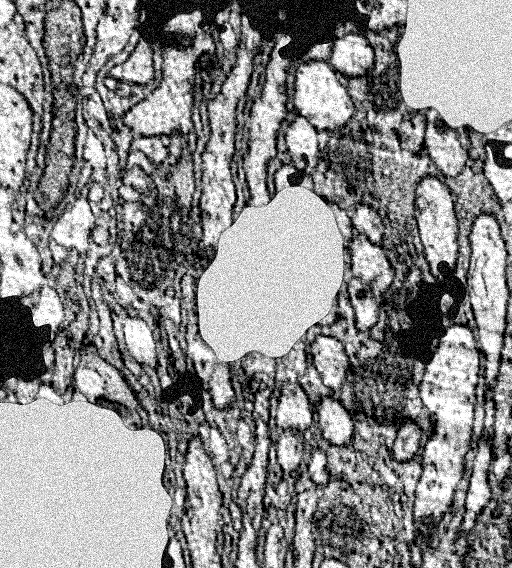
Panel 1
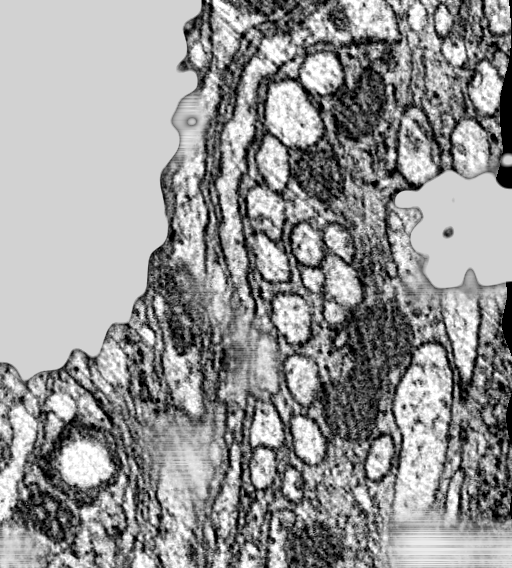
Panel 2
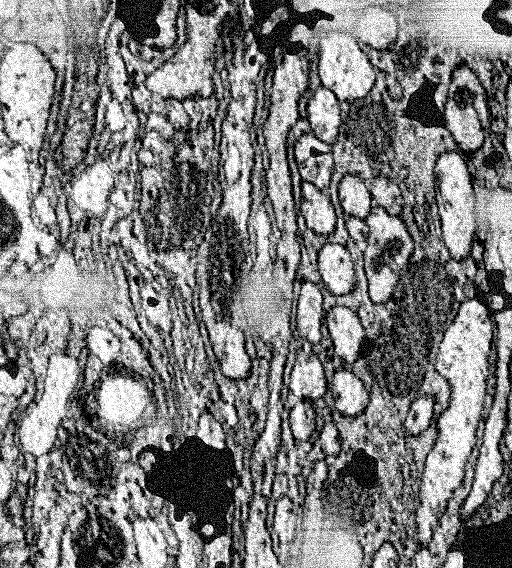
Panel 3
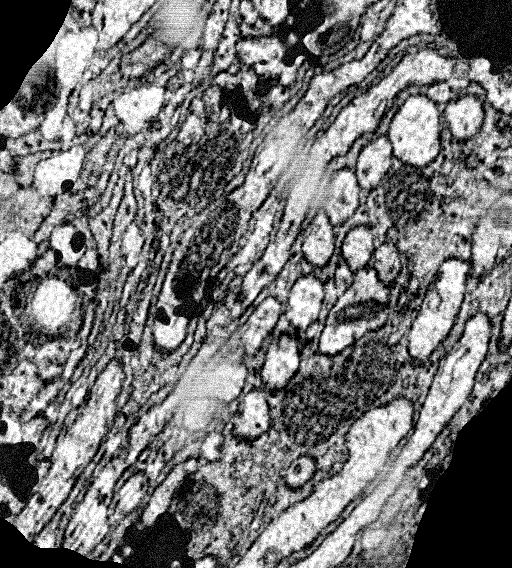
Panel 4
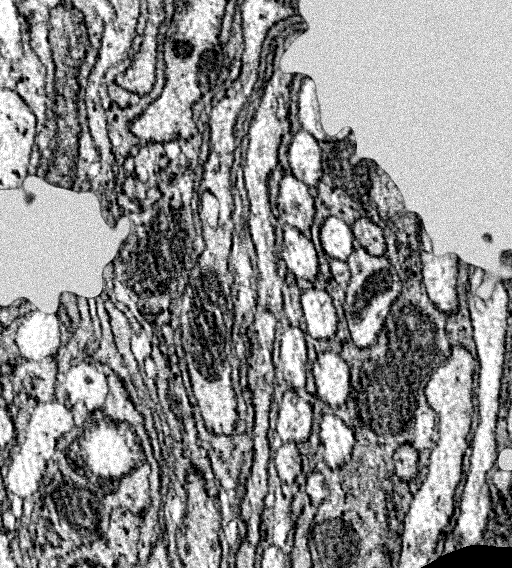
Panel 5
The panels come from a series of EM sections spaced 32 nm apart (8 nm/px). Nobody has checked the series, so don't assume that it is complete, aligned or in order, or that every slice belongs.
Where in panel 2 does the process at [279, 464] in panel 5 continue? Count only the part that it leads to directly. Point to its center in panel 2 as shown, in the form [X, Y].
[264, 468]

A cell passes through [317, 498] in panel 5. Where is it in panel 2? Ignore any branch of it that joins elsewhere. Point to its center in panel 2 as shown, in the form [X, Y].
[293, 486]

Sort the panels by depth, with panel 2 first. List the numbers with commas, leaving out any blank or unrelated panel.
2, 1, 3, 4, 5

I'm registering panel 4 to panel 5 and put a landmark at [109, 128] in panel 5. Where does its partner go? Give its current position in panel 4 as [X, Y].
[222, 36]

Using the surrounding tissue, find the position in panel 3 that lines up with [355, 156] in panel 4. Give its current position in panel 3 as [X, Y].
[306, 121]

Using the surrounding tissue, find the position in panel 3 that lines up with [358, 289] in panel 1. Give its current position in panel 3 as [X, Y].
[374, 258]

